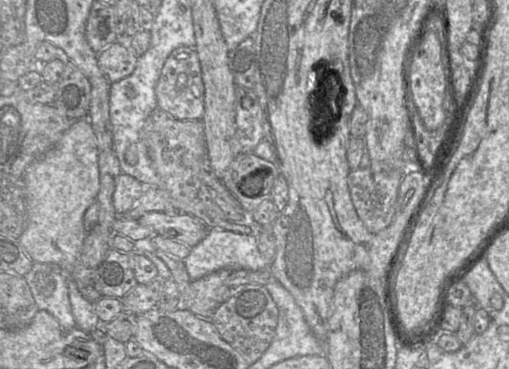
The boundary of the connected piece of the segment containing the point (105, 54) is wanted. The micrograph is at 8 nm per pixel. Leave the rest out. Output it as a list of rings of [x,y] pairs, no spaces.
[[[117,41],[97,53],[98,65],[111,83],[129,76],[134,71],[137,60],[138,56],[134,52]]]

